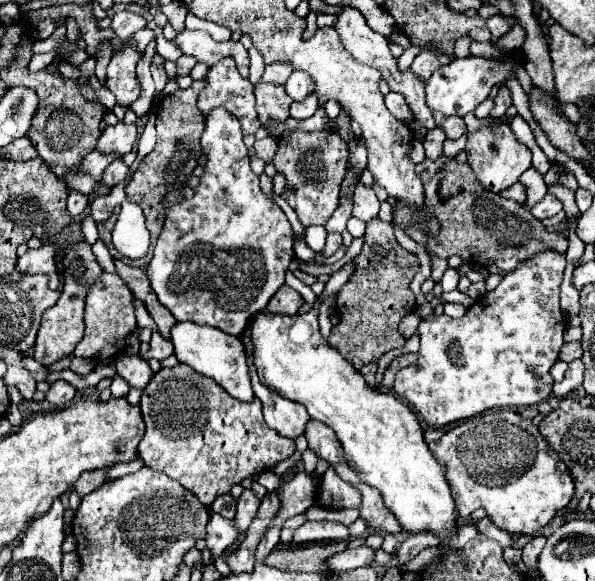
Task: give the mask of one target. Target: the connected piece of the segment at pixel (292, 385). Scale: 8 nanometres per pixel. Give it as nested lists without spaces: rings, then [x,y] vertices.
[[[354,259],[340,267],[328,279],[324,293],[308,313],[280,315],[262,311],[256,315],[248,325],[254,345],[254,365],[258,365],[264,385],[290,401],[302,403],[312,419],[322,421],[336,433],[348,465],[356,469],[364,483],[382,493],[384,505],[392,509],[408,533],[428,529],[440,539],[446,539],[456,533],[458,513],[444,477],[444,467],[430,453],[416,415],[394,395],[368,387],[354,365],[336,349],[330,349],[320,335],[318,309],[322,299],[338,293],[354,269]]]

